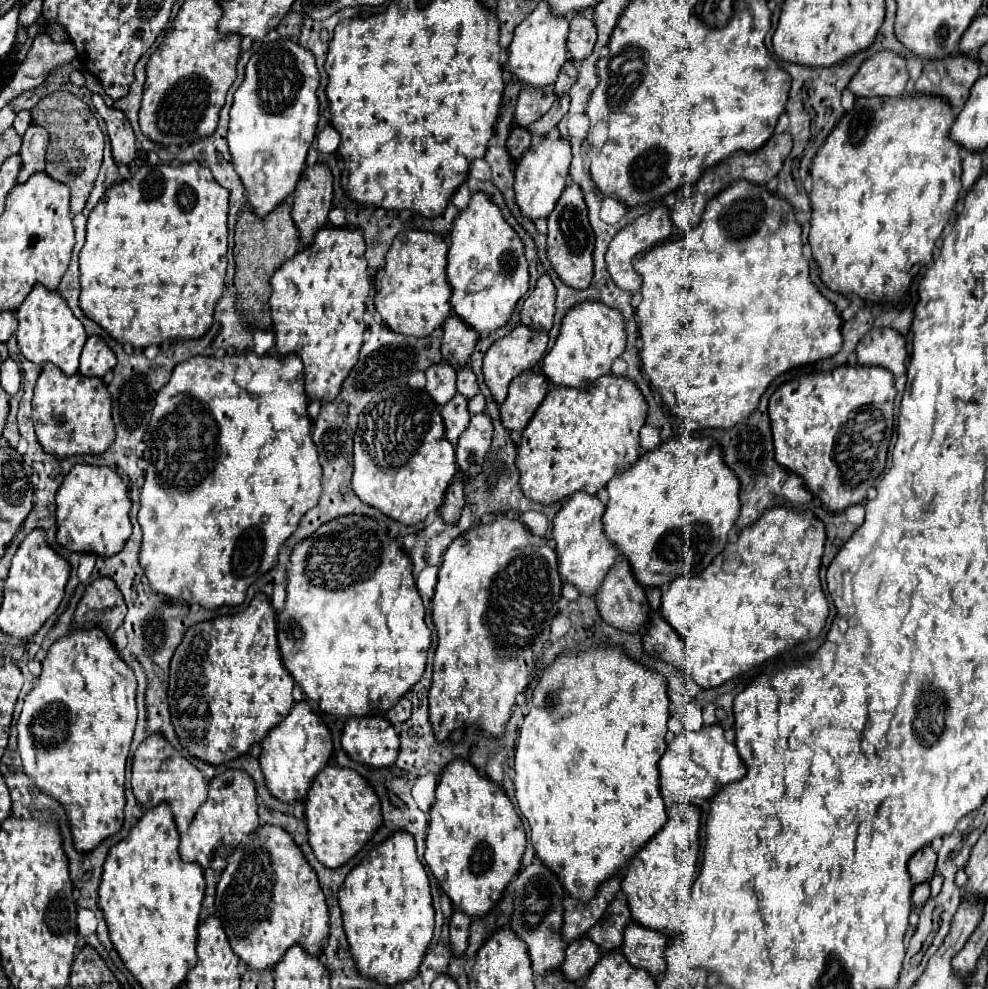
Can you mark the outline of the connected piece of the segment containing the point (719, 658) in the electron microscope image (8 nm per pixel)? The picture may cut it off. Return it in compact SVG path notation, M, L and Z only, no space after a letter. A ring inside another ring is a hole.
M772 508L766 510L754 524L744 528L738 540L726 546L708 570L698 576L676 578L668 586L662 594L660 616L684 640L686 660L690 662L692 678L700 688L722 686L724 682L778 658L796 644L820 636L828 618L828 602L818 578L824 542L824 524L810 510L796 512L790 508ZM730 554L738 554L742 564L734 572L724 572L722 562Z

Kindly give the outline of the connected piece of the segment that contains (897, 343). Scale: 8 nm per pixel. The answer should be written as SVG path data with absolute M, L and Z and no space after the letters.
M892 328L870 330L856 348L858 366L880 366L894 376L906 374L906 342L902 334Z

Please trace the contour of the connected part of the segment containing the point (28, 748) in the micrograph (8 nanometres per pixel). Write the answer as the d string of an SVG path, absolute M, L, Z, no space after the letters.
M74 630L66 638L60 638L58 642L54 642L46 660L42 662L42 674L38 678L38 684L24 698L24 708L22 708L20 722L18 722L18 750L22 754L24 772L32 778L32 782L36 784L36 788L40 792L52 796L56 802L62 804L62 808L66 810L68 824L70 824L74 848L80 854L86 854L86 852L94 850L102 840L106 840L108 836L114 836L122 828L124 804L126 804L126 800L124 800L124 776L126 776L126 760L128 760L128 752L130 752L130 744L132 744L132 736L134 736L134 726L136 726L136 714L138 714L138 710L136 710L136 678L134 678L134 672L118 656L118 652L114 650L114 644L108 638L104 638L104 634L100 634L100 630Z

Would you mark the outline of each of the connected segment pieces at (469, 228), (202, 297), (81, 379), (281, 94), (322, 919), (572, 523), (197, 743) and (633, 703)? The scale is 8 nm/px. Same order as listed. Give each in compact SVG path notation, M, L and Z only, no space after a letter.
M476 192L470 198L468 208L454 220L446 276L452 286L450 304L454 314L482 338L506 326L516 302L528 292L530 276L524 244L506 224L500 208L484 192Z
M198 162L192 164L160 164L160 166L142 166L130 180L116 182L110 190L106 190L104 198L98 202L98 206L92 210L88 218L88 234L86 242L80 252L80 308L82 312L92 318L96 324L100 324L116 342L120 344L132 344L134 348L148 348L158 346L166 340L176 338L202 338L210 326L212 316L218 298L224 292L224 278L226 278L226 250L228 250L228 228L226 228L226 214L228 214L228 192L218 184L212 182L212 174L204 170Z
M44 364L36 382L32 398L32 422L44 452L58 458L76 454L102 454L114 442L112 408L106 384L100 378L88 378L82 374L66 376L54 364Z
M288 38L264 42L246 66L246 78L230 108L228 146L234 170L258 218L270 214L296 190L318 126L316 88L318 70L312 54Z
M260 826L252 834L252 848L256 856L250 856L250 844L246 844L246 850L240 852L240 858L244 860L238 860L238 852L234 852L232 858L228 858L228 866L220 874L220 884L216 888L214 916L222 920L232 950L252 970L274 968L286 954L286 950L296 944L302 946L310 956L318 956L330 932L330 918L316 872L312 870L312 866L308 866L304 854L300 854L300 848L296 846L296 842L292 842L292 836L286 830L280 830L280 826Z
M576 492L554 518L552 538L556 540L558 572L562 576L562 582L576 586L578 592L586 596L596 596L606 574L620 560L620 552L604 538L602 514L604 514L604 504L596 496L590 496L586 492Z
M258 592L244 612L192 626L184 636L184 642L176 648L168 686L168 706L176 736L190 756L212 766L240 758L242 754L248 754L252 744L262 742L272 726L278 726L278 722L292 710L292 686L294 680L284 670L278 652L276 610L268 596Z
M600 646L600 648L590 648L586 652L580 652L580 654L564 654L544 670L534 690L532 708L524 716L524 726L520 730L518 744L516 744L516 756L514 756L516 800L518 800L518 808L522 816L530 824L530 832L532 832L530 840L536 850L536 856L540 858L540 862L544 862L546 868L550 868L558 876L566 892L572 894L572 898L582 900L584 904L588 904L596 896L602 882L610 880L622 868L626 868L630 858L648 842L648 838L656 836L658 830L666 824L664 800L660 796L660 786L658 786L658 762L666 750L664 736L666 736L666 722L670 718L668 706L670 706L670 700L666 696L666 680L660 674L654 674L652 670L644 668L642 664L632 662L622 648Z

